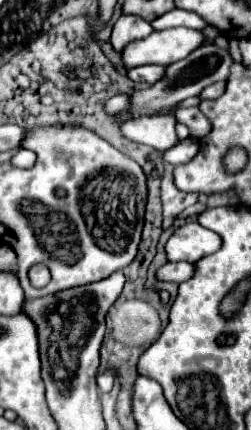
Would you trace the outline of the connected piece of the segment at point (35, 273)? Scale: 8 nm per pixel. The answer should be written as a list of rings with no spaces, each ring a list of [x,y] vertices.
[[[36,264],[36,266],[32,266],[32,270],[28,272],[28,278],[30,278],[32,286],[36,286],[36,288],[42,288],[42,286],[46,286],[46,284],[50,282],[51,275],[46,266],[40,266],[40,264]]]

